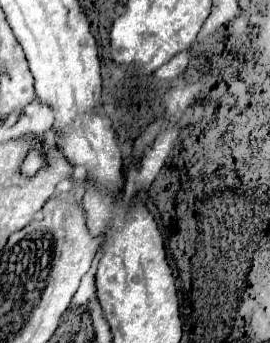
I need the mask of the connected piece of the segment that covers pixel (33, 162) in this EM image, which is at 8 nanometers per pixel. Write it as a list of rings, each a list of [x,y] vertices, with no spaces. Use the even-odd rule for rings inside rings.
[[[29,147],[29,153],[25,155],[25,159],[23,159],[23,163],[21,163],[21,175],[25,175],[25,177],[33,177],[41,167],[45,167],[43,165],[43,161],[45,159],[41,159],[39,157],[39,147]]]

